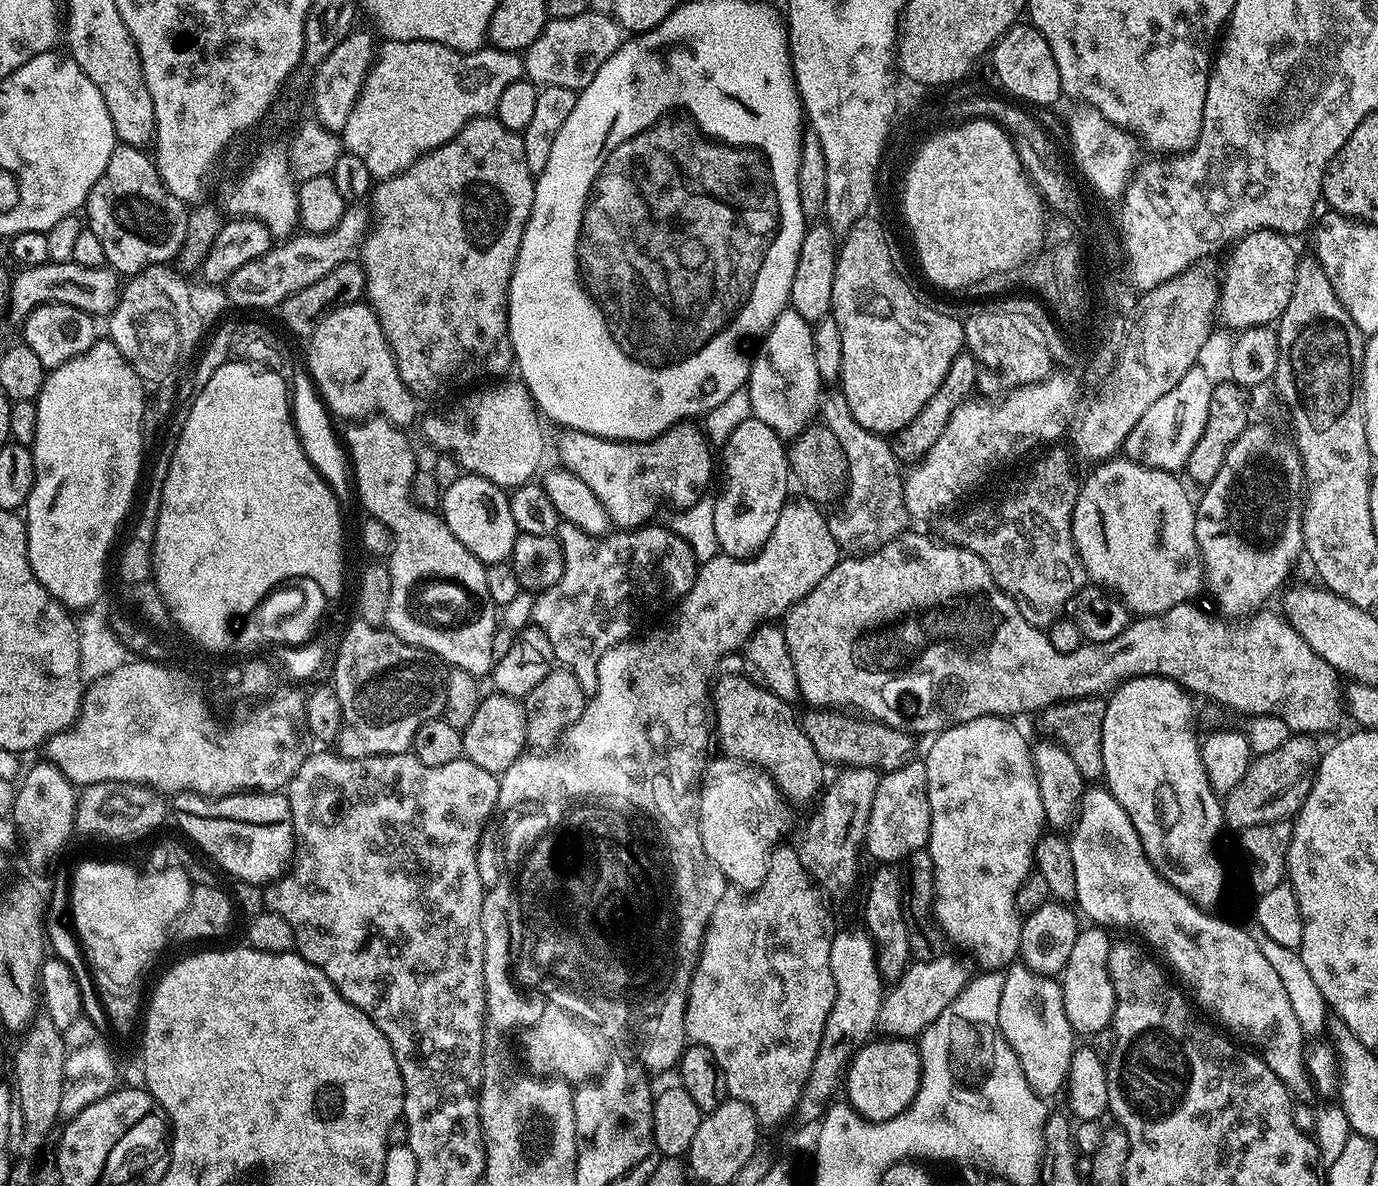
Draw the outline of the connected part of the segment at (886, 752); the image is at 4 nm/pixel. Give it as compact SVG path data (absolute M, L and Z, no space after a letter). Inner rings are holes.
M808 710L808 713L803 713L802 716L802 727L804 729L804 733L806 734L806 738L810 738L810 746L814 746L814 750L818 750L818 758L823 760L825 765L832 766L832 764L840 764L839 766L847 766L850 768L874 768L879 770L881 773L893 772L896 768L901 768L903 764L908 763L909 760L913 759L914 753L912 752L916 748L916 744L911 735L909 733L903 732L902 730L898 730L897 728L892 728L888 724L881 724L871 718L861 718L856 714L845 714L840 710Z

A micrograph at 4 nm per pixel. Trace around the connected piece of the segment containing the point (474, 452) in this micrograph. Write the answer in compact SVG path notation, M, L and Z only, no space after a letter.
M516 378L503 380L485 383L480 386L485 388L462 397L453 408L448 408L445 412L436 412L433 416L426 417L424 421L421 419L419 424L421 423L420 432L424 435L425 442L430 447L437 448L437 453L453 458L465 473L481 476L494 482L499 488L511 490L529 483L535 477L532 475L536 471L537 473L541 471L540 459L544 456L544 428L540 425L541 413L532 403L528 388Z

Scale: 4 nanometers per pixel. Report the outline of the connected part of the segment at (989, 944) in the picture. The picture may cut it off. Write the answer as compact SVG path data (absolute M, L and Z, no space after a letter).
M979 716L965 724L956 724L952 728L945 728L935 737L936 740L928 748L928 756L923 757L926 766L926 782L928 783L928 797L930 798L930 838L928 839L928 853L934 862L936 870L936 903L934 911L937 923L944 929L945 937L956 944L962 944L970 948L982 963L992 970L1000 970L1011 965L1020 954L1020 926L1022 917L1016 910L1016 895L1018 886L1033 871L1034 857L1036 855L1036 843L1040 841L1046 828L1044 811L1042 810L1042 798L1038 794L1038 778L1032 761L1032 749L1030 740L1027 740L1011 719L1003 716Z

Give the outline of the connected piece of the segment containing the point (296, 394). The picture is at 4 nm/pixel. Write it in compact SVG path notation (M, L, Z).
M303 361L295 364L290 375L290 403L292 406L292 420L299 441L302 442L303 452L314 465L317 475L328 483L332 493L339 498L341 505L346 508L352 500L352 482L350 479L350 462L347 451L342 445L338 432L332 426L333 417L327 405L321 398L316 386L312 383L311 375Z

